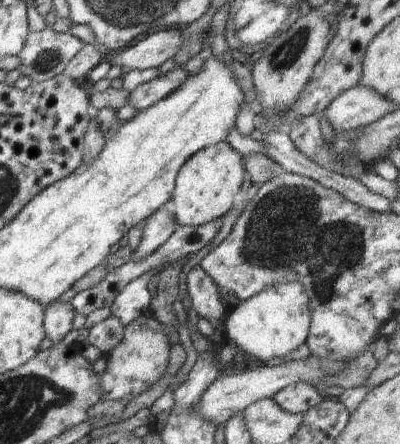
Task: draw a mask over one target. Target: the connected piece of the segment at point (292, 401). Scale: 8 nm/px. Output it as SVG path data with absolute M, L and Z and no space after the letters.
M297 382L288 385L278 391L272 398L281 409L291 413L306 412L325 399L309 382Z

